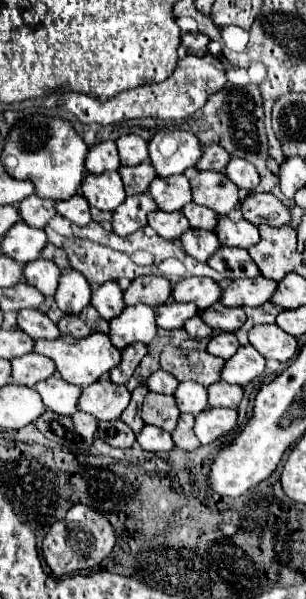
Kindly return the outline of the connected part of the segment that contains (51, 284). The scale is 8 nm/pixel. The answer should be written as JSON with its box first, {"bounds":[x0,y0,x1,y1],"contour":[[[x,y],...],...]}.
{"bounds":[24,259,60,297],"contour":[[[38,259],[38,261],[30,261],[24,267],[24,277],[30,285],[34,285],[40,293],[52,297],[58,289],[58,281],[60,281],[60,267],[54,261],[48,259]]]}

